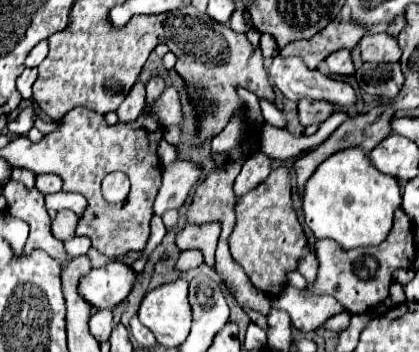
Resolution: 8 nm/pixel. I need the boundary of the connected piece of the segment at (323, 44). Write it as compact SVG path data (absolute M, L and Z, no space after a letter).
M330 22L316 38L292 42L292 46L280 48L280 54L300 56L308 68L316 68L328 54L340 48L352 50L364 34L366 30L362 26L352 26L352 22Z

